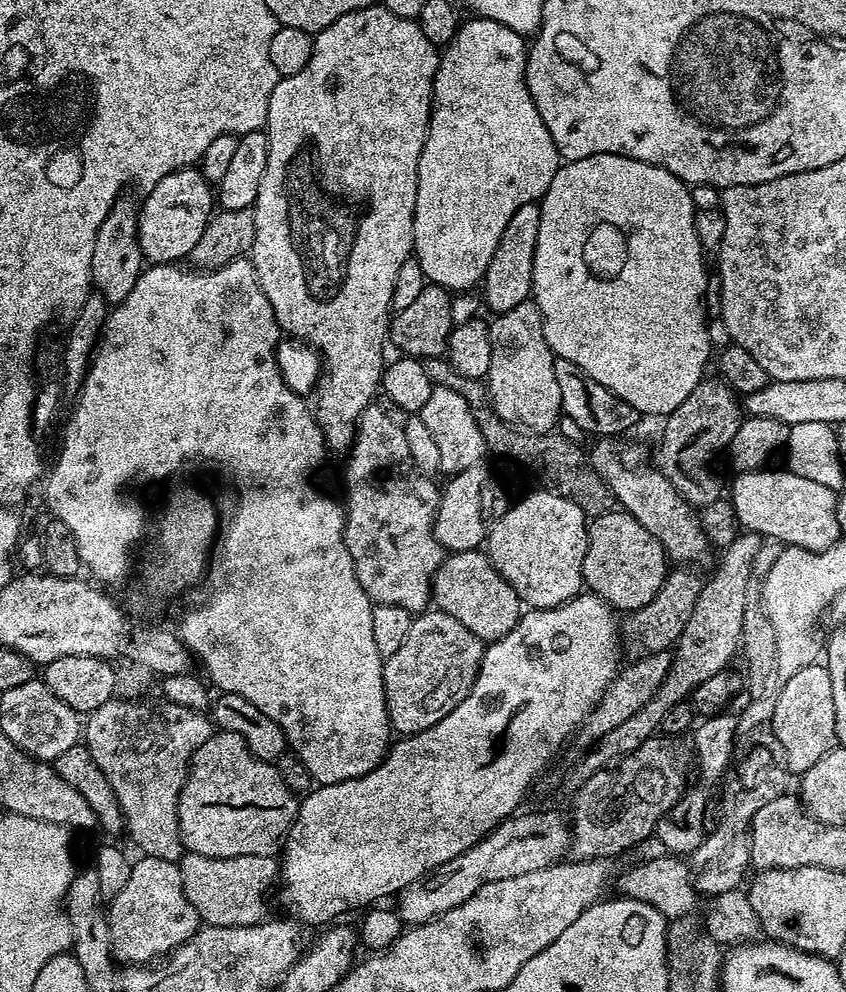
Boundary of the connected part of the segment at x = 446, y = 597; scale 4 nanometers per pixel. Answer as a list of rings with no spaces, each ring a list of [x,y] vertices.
[[[483,551],[445,555],[432,580],[432,600],[441,612],[449,612],[470,634],[491,642],[510,634],[522,615],[522,601]]]

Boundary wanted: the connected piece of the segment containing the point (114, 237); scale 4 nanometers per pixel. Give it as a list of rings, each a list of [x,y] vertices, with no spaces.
[[[121,198],[114,202],[110,214],[106,214],[106,222],[98,226],[98,234],[94,238],[94,258],[92,259],[92,284],[95,291],[108,301],[109,305],[121,304],[134,290],[134,282],[138,282],[141,272],[146,267],[146,261],[140,249],[138,234],[137,201]]]

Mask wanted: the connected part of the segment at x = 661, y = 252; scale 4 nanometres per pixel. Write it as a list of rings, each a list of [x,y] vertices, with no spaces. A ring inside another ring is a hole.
[[[594,154],[590,158],[561,163],[554,174],[554,182],[550,182],[546,194],[538,202],[540,221],[538,242],[534,250],[531,299],[544,323],[546,342],[553,356],[574,362],[574,366],[594,378],[594,382],[602,382],[602,386],[606,386],[606,390],[614,393],[618,400],[630,402],[630,406],[634,406],[634,410],[645,417],[666,418],[678,406],[682,406],[682,402],[690,398],[690,390],[697,388],[700,381],[705,379],[704,367],[712,352],[712,344],[708,341],[708,324],[704,321],[704,291],[708,288],[708,272],[704,269],[704,248],[700,245],[700,232],[696,229],[696,208],[688,192],[691,192],[689,185],[665,168],[638,162],[629,156]]]

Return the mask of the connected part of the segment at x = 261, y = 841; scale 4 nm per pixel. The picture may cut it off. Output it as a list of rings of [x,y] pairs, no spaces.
[[[216,730],[210,739],[198,746],[178,798],[180,841],[187,851],[206,854],[206,858],[242,858],[250,854],[276,856],[294,822],[297,807],[297,793],[291,792],[286,782],[282,782],[275,763],[258,759],[238,734]]]

